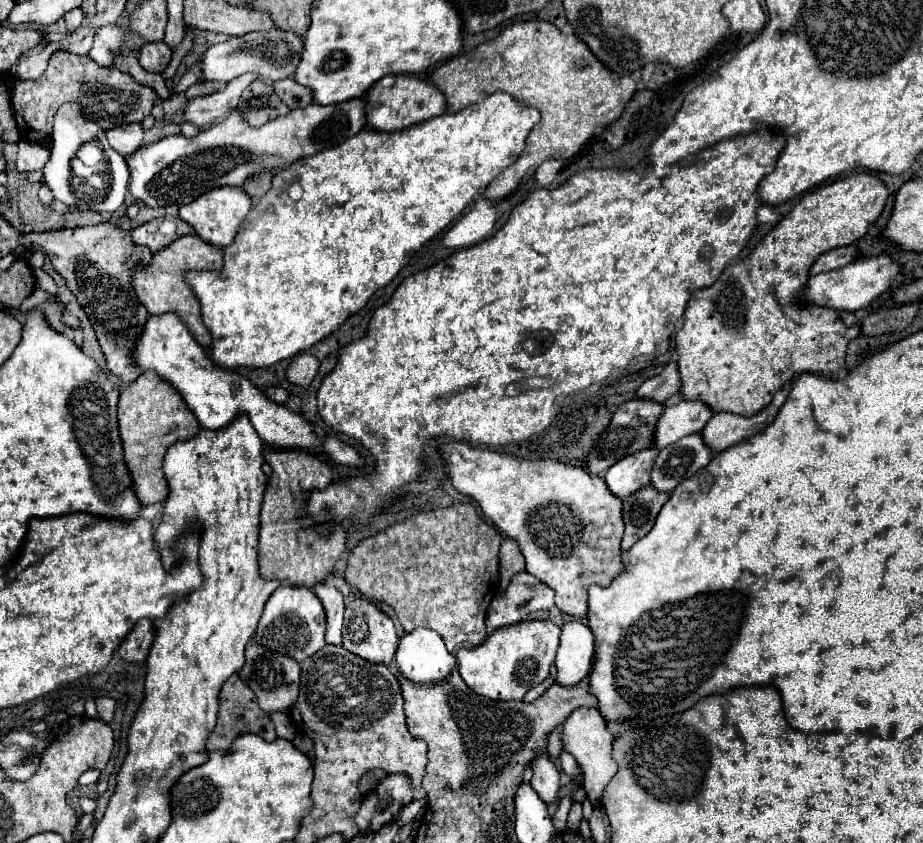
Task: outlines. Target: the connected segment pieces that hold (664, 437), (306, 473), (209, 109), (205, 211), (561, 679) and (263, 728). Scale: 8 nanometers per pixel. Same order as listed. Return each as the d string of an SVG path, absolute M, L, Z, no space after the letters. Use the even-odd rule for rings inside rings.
M681 401L679 405L667 407L655 427L655 449L663 449L685 435L699 433L711 415L713 409L701 401Z
M263 447L263 457L271 465L271 477L263 495L261 509L261 539L259 539L259 565L263 579L287 581L293 587L315 589L315 585L327 581L335 563L345 551L345 529L335 529L329 537L319 537L315 531L303 531L303 523L295 519L305 515L303 499L309 489L325 489L333 481L329 463L319 455L305 449L273 449Z
M245 73L235 77L233 81L229 81L227 89L221 93L211 93L211 95L189 99L185 113L183 113L183 123L191 123L191 125L203 129L203 127L209 127L209 125L221 121L229 111L233 111L237 107L241 93L253 79L257 79L257 75Z
M215 187L203 193L199 199L183 205L179 209L179 217L185 223L189 223L203 241L215 247L227 247L235 239L235 233L243 223L245 215L249 213L249 209L251 209L251 197L245 191L241 191L241 187Z
M569 621L561 627L561 643L557 649L557 683L575 685L591 671L591 657L595 653L593 631L581 621Z
M237 673L227 679L227 683L223 685L219 697L221 697L221 699L219 699L221 707L219 707L219 715L217 715L217 725L215 725L213 733L209 735L209 741L207 741L207 749L209 749L209 751L213 751L213 749L227 749L227 747L233 743L233 739L235 739L237 735L241 735L241 733L255 733L255 735L263 737L265 741L271 741L271 739L277 737L277 735L275 735L275 729L273 729L273 725L271 725L271 721L269 721L269 715L259 709L255 695L253 695L251 689L239 679Z

